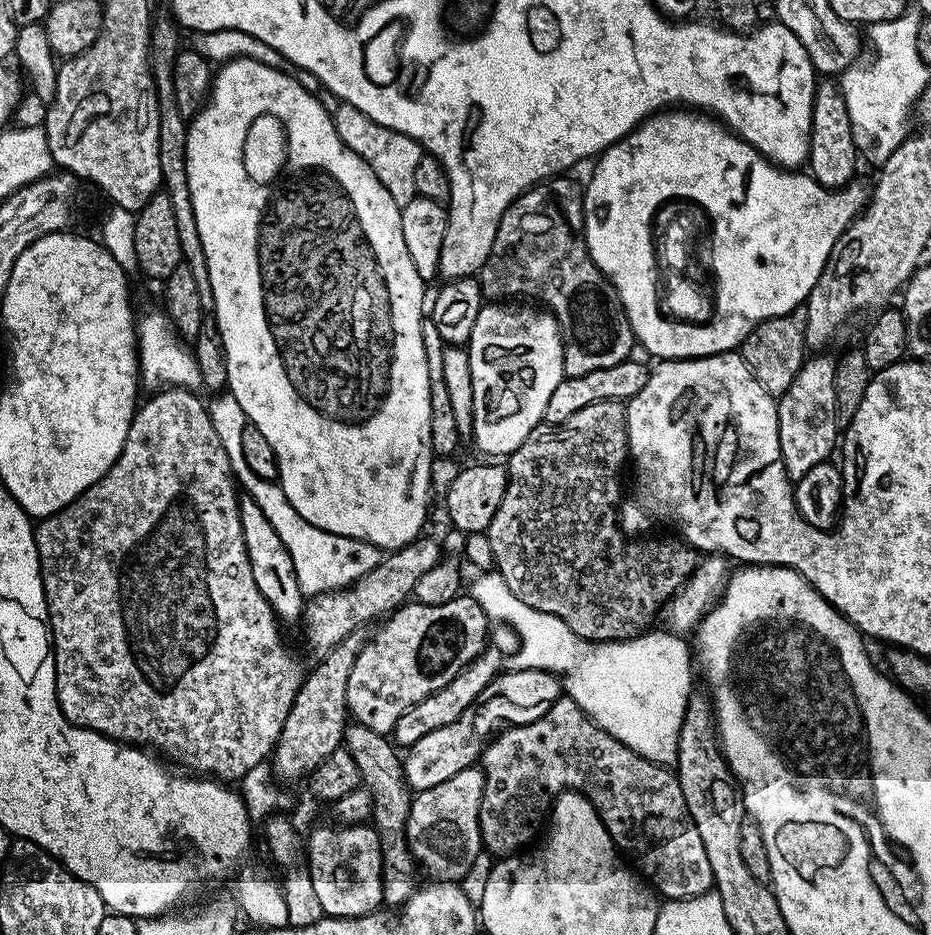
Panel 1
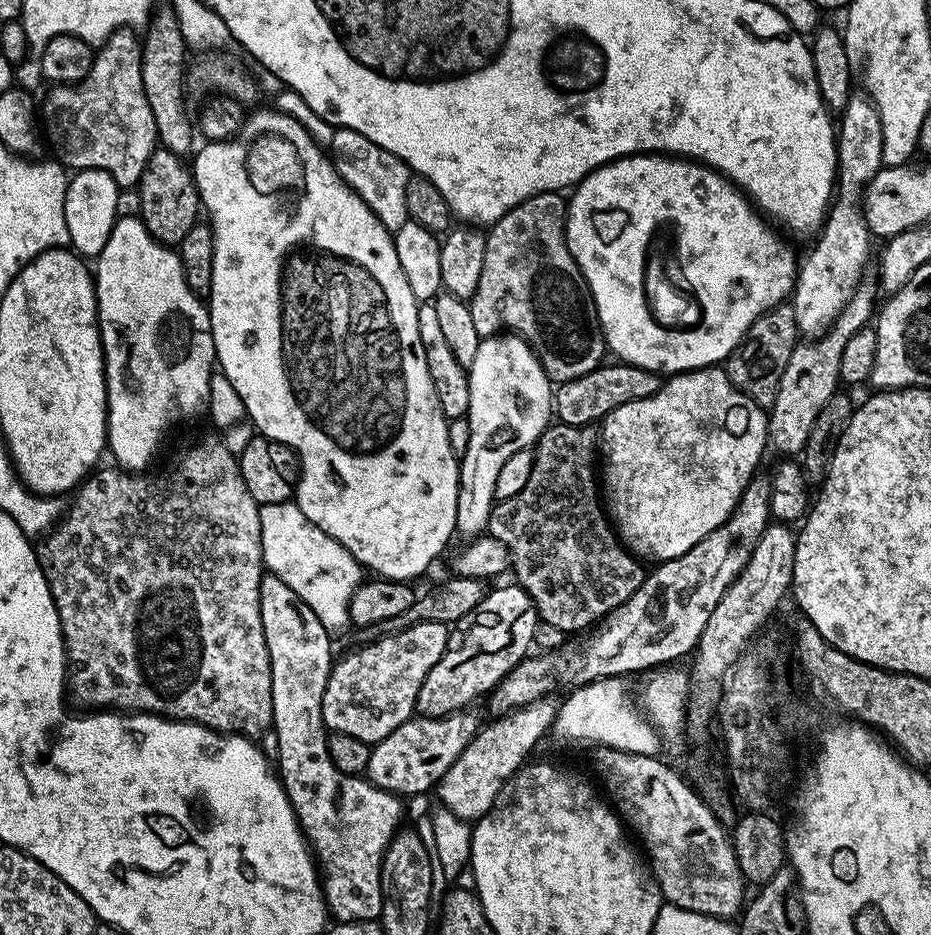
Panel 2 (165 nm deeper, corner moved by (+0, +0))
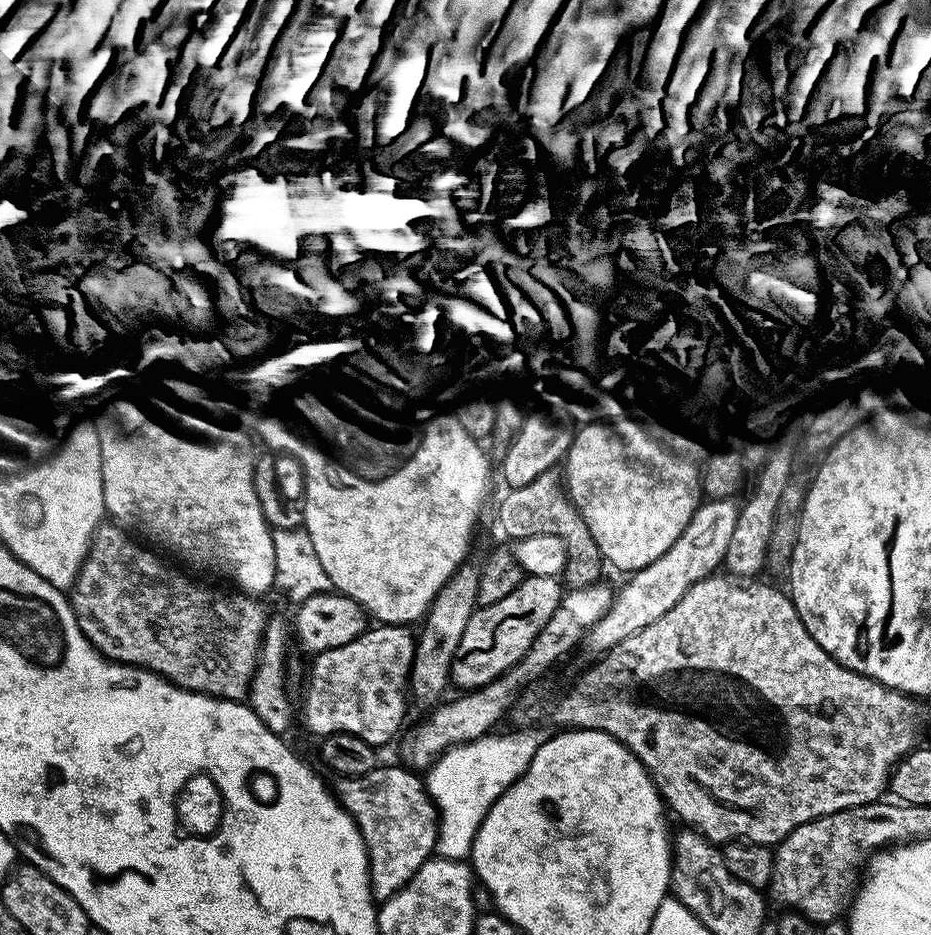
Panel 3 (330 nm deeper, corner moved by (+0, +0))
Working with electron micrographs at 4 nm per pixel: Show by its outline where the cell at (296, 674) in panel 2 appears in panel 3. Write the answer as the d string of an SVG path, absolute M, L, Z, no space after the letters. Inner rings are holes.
M377 766L361 776L346 776L337 779L334 795L344 809L354 818L368 851L368 885L372 887L372 899L377 902L388 900L402 890L414 878L418 869L429 860L436 850L436 835L440 833L436 804L428 792L428 785L420 780L415 771L407 767L384 768Z

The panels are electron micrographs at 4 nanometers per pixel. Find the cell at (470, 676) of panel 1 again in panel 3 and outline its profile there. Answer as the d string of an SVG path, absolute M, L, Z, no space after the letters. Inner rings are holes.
M525 575L522 586L506 598L494 602L494 606L477 607L470 622L466 622L466 634L458 642L458 650L452 659L450 680L460 690L486 686L508 668L512 668L530 650L534 638L550 622L554 610L560 604L562 584L557 577L538 578Z

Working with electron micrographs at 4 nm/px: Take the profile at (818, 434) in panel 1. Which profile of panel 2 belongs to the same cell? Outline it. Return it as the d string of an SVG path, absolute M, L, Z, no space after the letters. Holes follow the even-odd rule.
M753 475L734 510L718 530L706 534L698 546L686 550L686 554L678 559L657 563L656 569L645 575L642 587L591 633L593 636L585 642L584 649L565 647L556 654L561 656L553 660L548 654L532 654L521 660L487 697L488 708L493 712L491 715L496 718L504 716L549 695L553 691L552 676L560 684L583 686L594 680L605 680L608 676L628 678L631 672L644 674L653 668L680 662L687 652L689 655L699 642L702 630L706 630L714 606L718 606L722 594L726 594L728 587L738 578L750 560L750 554L754 554L754 546L758 546L762 534L768 529L772 516L772 481L767 475L760 475Z

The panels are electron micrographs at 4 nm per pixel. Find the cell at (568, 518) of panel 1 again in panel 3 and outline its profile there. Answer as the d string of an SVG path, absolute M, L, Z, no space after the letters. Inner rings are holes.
M559 471L543 472L541 476L534 478L534 482L521 488L505 491L505 493L500 500L500 528L506 535L519 538L534 534L554 534L562 538L562 542L568 547L568 561L562 573L562 580L569 589L585 588L601 579L600 551L586 522L568 499Z

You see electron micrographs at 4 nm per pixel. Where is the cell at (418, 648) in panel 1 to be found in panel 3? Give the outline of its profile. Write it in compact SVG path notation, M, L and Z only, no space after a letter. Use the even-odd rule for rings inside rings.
M402 624L372 626L354 642L334 646L334 650L321 652L313 659L316 661L304 692L304 724L316 738L345 732L381 746L401 735L418 641L412 631Z

